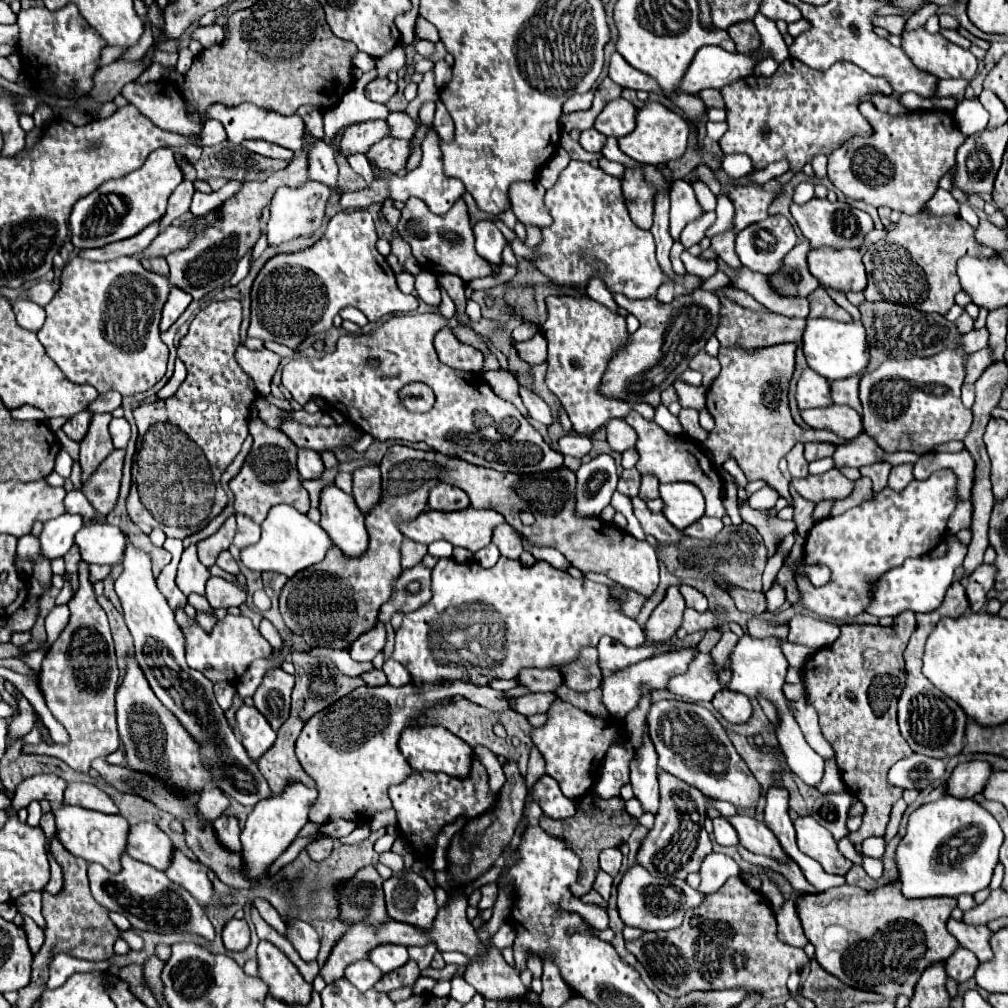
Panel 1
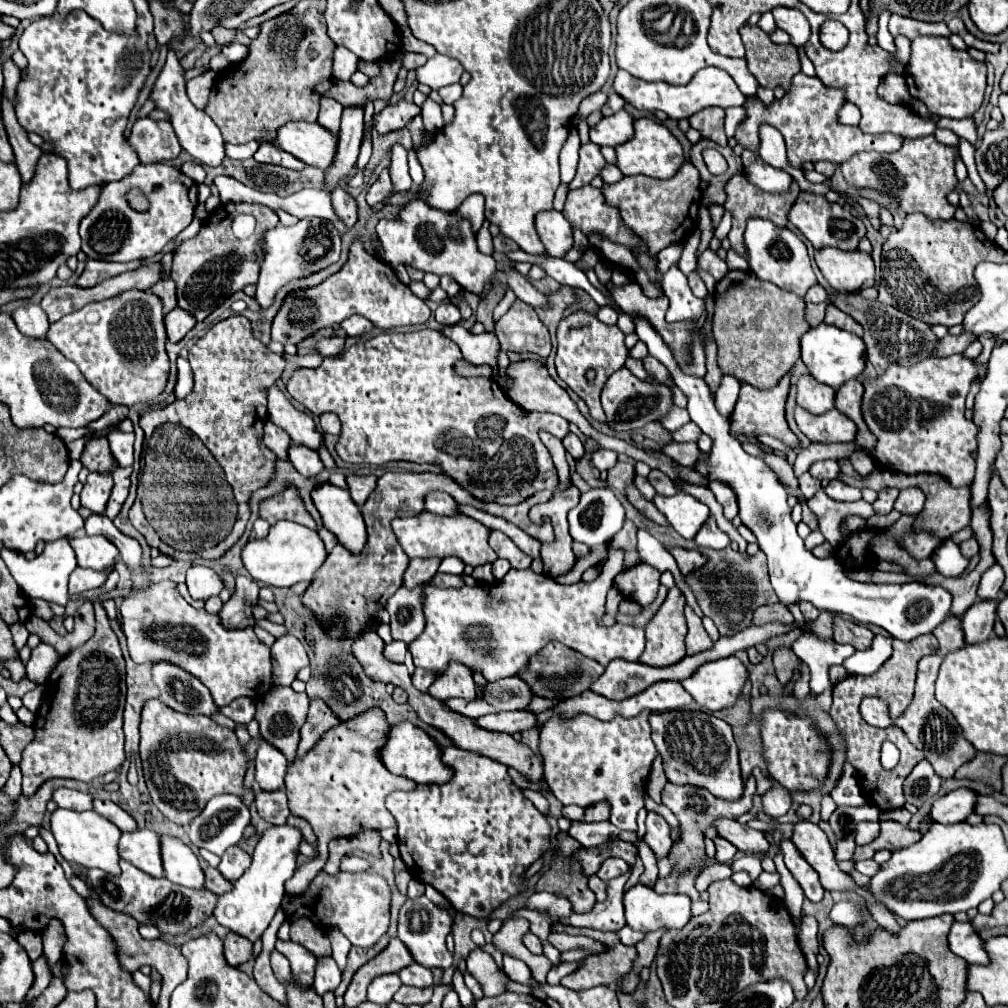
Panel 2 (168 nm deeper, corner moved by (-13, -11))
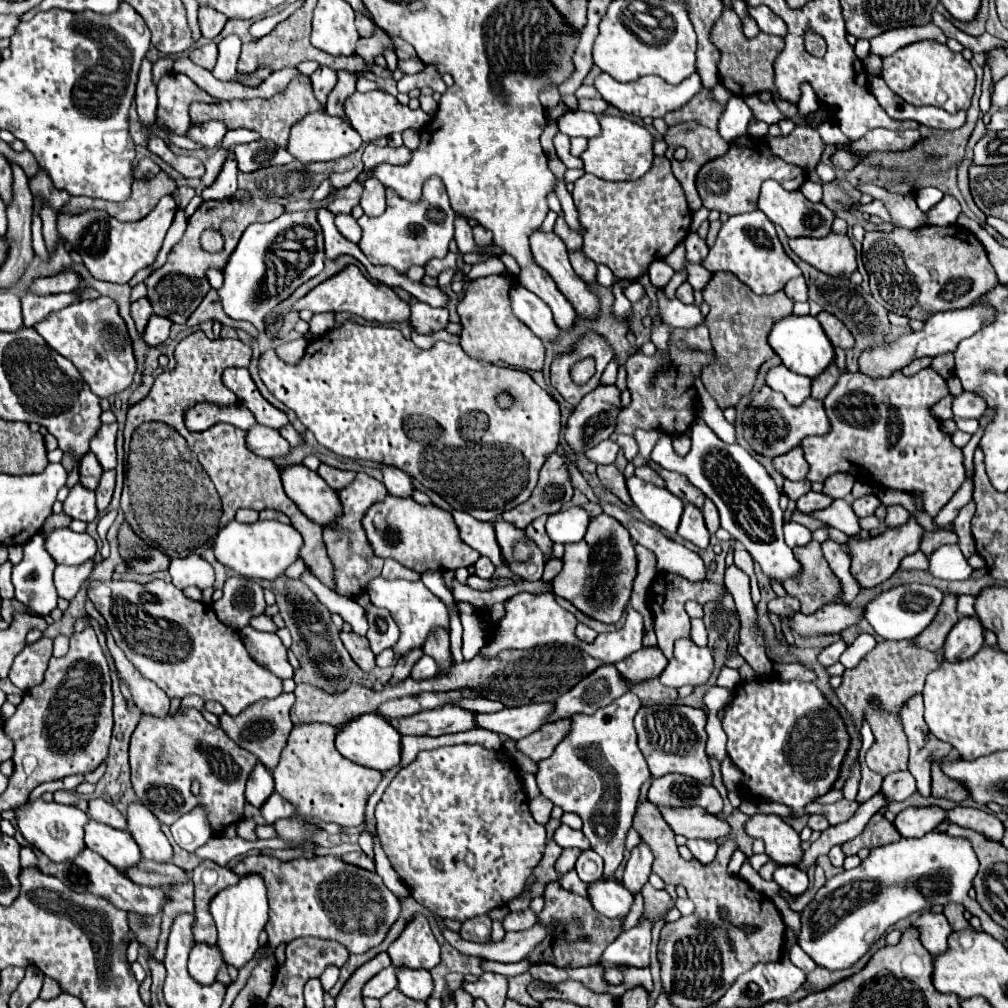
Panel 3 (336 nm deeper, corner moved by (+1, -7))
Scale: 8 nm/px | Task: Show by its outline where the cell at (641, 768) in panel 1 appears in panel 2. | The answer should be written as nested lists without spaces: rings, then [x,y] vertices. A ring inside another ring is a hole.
[[[648,812],[644,840],[654,850],[656,858],[668,856],[668,852],[672,848],[672,836],[670,836],[670,824],[664,820],[664,816],[660,816],[656,812]]]

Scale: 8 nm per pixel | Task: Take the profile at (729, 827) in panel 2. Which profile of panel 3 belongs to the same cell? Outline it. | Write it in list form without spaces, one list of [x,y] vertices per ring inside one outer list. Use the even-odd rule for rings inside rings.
[[[658,806],[662,818],[672,828],[674,834],[682,834],[684,838],[704,838],[704,840],[718,840],[730,834],[730,826],[700,806],[690,808],[668,808]]]

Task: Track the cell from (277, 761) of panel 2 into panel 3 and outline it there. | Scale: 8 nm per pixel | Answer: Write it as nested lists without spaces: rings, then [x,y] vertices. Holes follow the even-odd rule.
[[[256,764],[254,772],[250,774],[250,780],[246,784],[246,800],[256,806],[262,808],[262,804],[270,798],[270,794],[274,792],[274,780],[270,770],[262,768],[262,764]]]

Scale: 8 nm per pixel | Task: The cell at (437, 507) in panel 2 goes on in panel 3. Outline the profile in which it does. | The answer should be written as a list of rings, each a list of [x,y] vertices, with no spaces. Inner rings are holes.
[[[382,464],[382,484],[386,486],[386,490],[392,494],[392,496],[412,496],[412,480],[408,478],[406,472],[398,470],[396,466],[388,466],[388,464]]]

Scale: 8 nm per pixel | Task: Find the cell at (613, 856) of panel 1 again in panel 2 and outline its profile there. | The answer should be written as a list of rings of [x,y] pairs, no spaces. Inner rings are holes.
[[[606,858],[600,866],[600,870],[596,872],[604,882],[612,880],[612,878],[618,878],[622,874],[628,872],[628,864],[622,860],[622,858]]]

